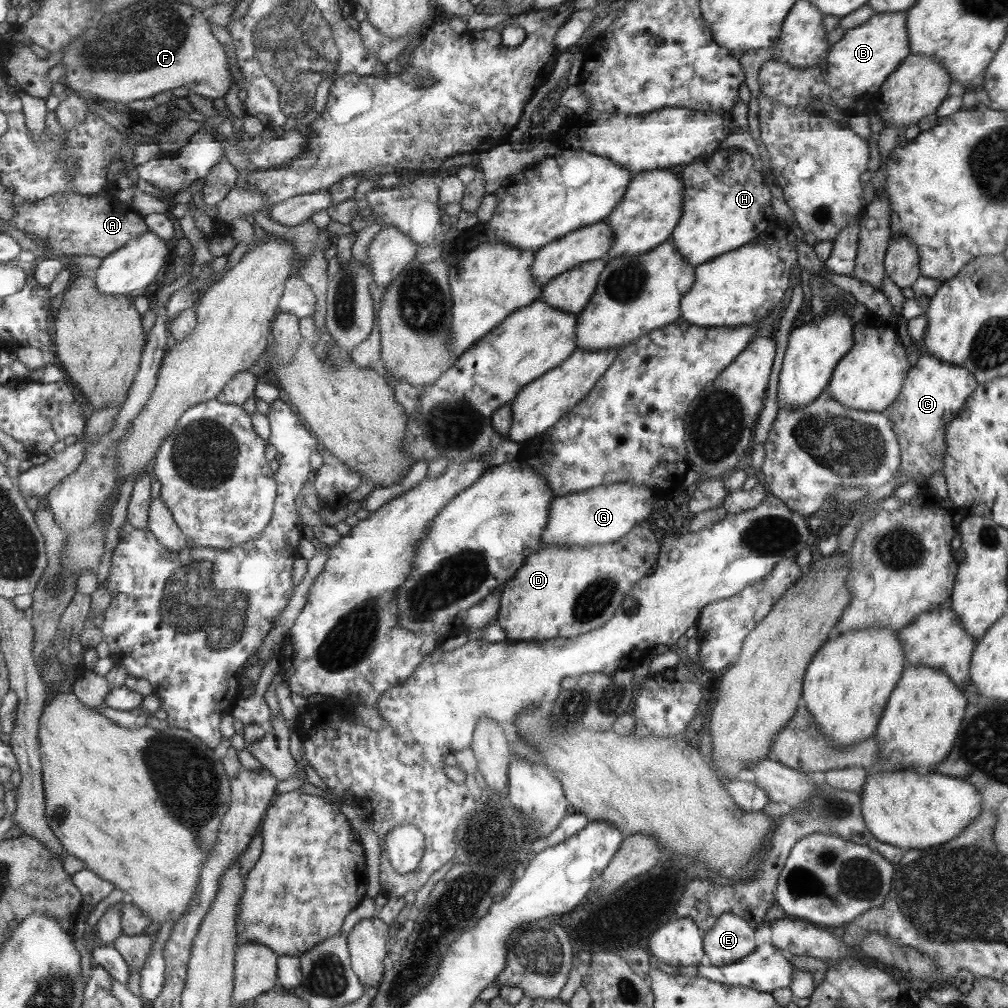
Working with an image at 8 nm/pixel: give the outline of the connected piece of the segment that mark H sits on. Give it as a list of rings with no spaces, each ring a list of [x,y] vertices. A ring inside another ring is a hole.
[[[733,148],[718,149],[707,157],[699,157],[695,162],[686,165],[678,174],[684,182],[682,194],[682,218],[674,228],[669,242],[678,250],[679,256],[687,261],[693,268],[707,263],[711,259],[717,259],[729,251],[735,251],[750,240],[757,238],[765,226],[773,222],[773,210],[771,210],[771,194],[763,184],[761,170],[757,172],[753,168],[753,158],[742,151]]]

